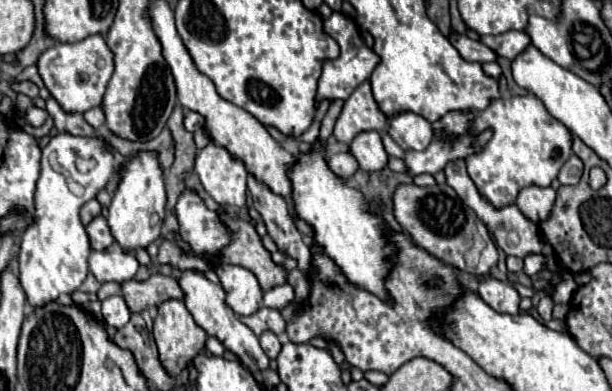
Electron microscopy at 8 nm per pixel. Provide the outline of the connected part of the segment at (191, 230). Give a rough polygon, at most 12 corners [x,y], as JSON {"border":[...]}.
{"border":[[185,189],[175,211],[179,233],[197,255],[217,257],[229,243],[219,223],[209,209]]}

